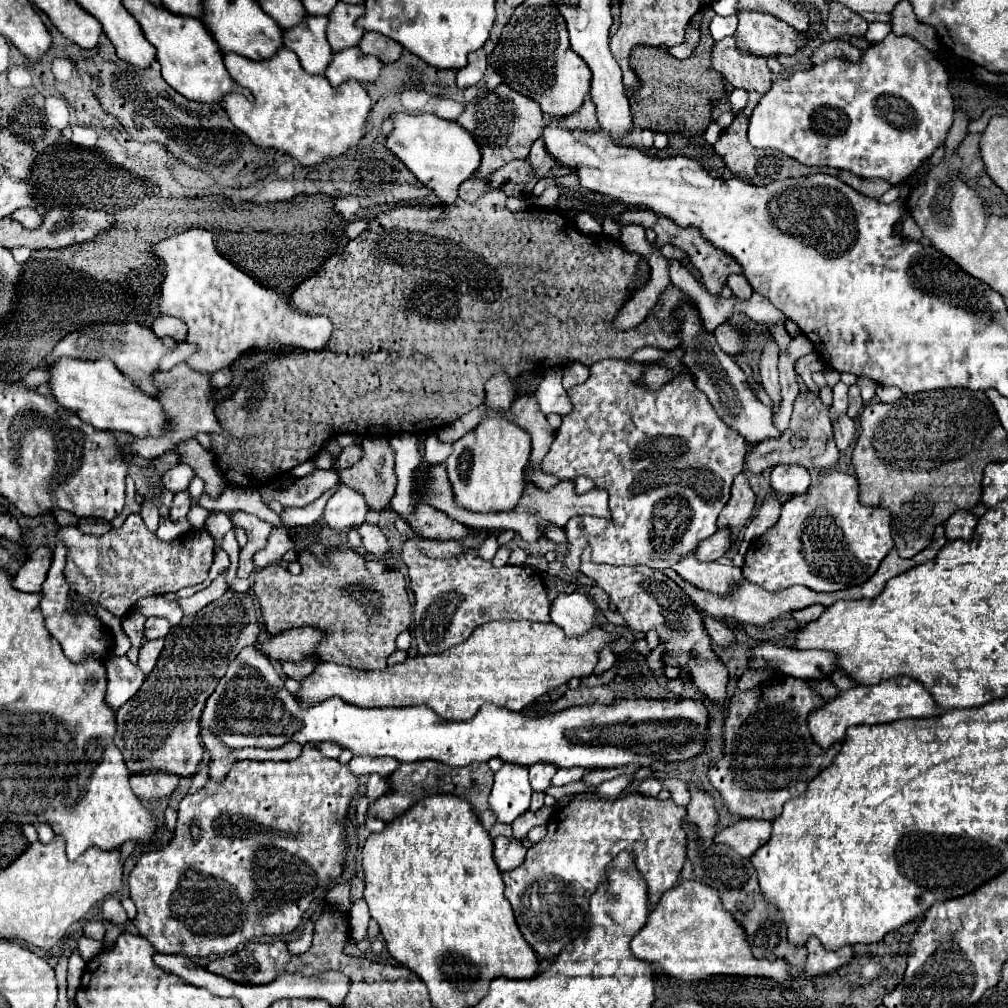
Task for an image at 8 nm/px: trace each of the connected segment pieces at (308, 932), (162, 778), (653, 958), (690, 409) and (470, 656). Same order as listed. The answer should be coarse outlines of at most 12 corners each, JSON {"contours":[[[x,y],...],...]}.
{"contours":[[[306,922],[302,936],[288,942],[292,954],[304,954],[312,944],[314,924]],[[138,772],[130,786],[140,800],[170,796],[178,776],[170,772]],[[668,890],[630,946],[686,982],[792,980],[784,958],[754,958],[718,892]],[[596,362],[540,466],[608,490],[564,564],[674,566],[716,532],[742,436],[682,374]],[[498,620],[442,656],[384,670],[332,662],[302,708],[424,704],[470,720],[590,676],[618,636]]]}

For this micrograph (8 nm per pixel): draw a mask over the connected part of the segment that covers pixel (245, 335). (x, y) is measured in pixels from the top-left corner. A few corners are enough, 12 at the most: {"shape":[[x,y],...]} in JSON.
{"shape":[[212,234],[160,242],[160,312],[188,326],[194,370],[248,350],[322,350],[304,314],[222,258]]}

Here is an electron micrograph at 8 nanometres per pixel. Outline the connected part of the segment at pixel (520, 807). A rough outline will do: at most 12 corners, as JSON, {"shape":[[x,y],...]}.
{"shape":[[504,764],[494,776],[490,806],[512,824],[530,810],[528,770]]}

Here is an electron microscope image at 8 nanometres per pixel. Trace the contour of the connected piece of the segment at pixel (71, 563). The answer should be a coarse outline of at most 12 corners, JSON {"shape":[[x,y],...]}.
{"shape":[[140,514],[58,530],[72,592],[118,618],[204,582],[206,530],[162,542]]}

